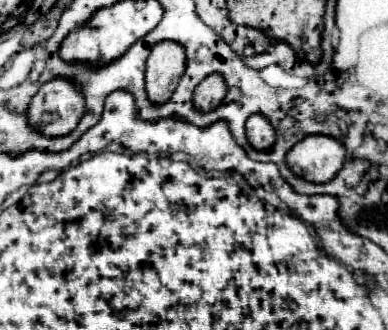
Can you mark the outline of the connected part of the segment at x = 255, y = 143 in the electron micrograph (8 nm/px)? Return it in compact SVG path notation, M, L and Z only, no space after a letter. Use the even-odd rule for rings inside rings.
M253 114L245 124L245 136L251 148L255 150L269 150L275 142L275 130L269 120L261 114Z

